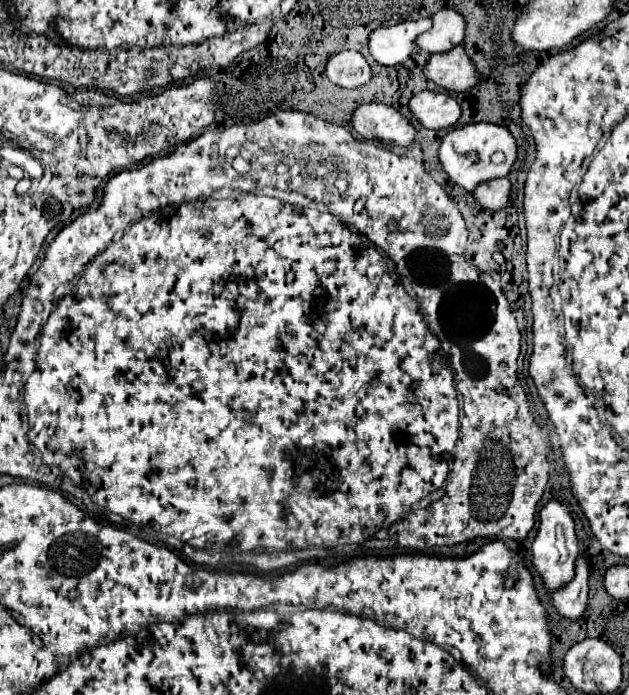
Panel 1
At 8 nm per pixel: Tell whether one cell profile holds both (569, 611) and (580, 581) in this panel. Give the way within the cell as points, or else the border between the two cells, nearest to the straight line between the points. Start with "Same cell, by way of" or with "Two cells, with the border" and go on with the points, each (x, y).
Same cell, by way of (567, 609)

